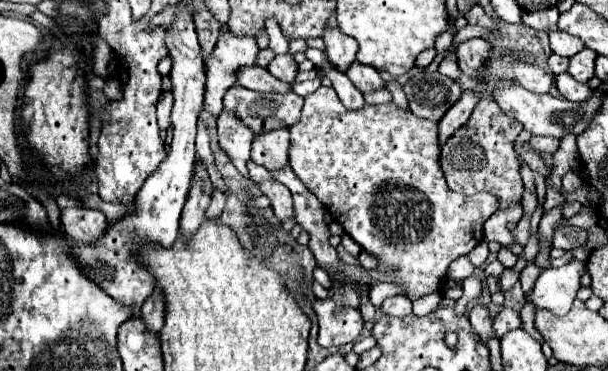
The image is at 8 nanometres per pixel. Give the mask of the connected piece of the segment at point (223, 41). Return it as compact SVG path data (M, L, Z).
M223 29L213 53L205 59L207 91L203 109L213 117L219 117L223 109L223 95L227 87L235 85L235 73L243 67L253 67L259 47L255 37L235 37L229 29Z

